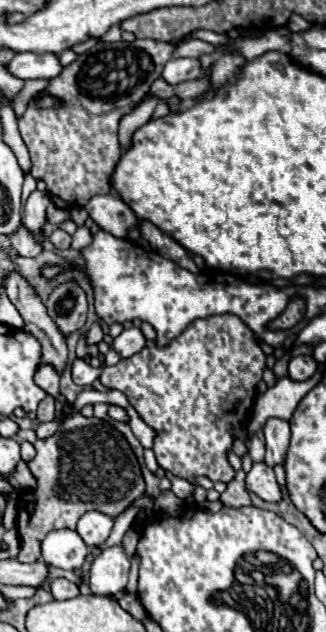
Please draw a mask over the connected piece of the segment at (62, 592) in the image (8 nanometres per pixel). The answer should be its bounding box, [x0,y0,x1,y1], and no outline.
[51,578,79,600]

